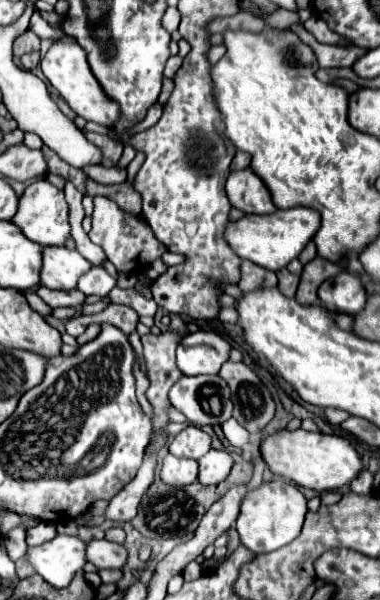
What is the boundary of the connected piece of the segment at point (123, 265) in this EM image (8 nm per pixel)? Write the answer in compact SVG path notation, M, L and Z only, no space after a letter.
M102 196L94 198L94 220L92 220L92 230L88 236L94 244L98 244L104 250L104 254L116 266L116 270L122 270L122 272L138 270L138 256L140 256L140 266L144 268L152 260L160 258L166 250L162 242L158 242L152 236L152 230L146 224L142 224L134 216L128 216L112 200L102 198Z

